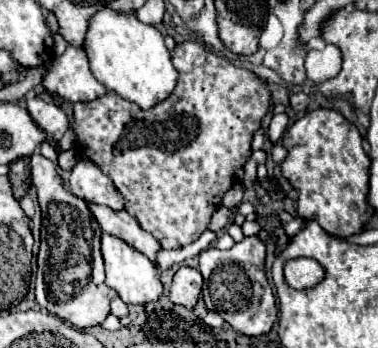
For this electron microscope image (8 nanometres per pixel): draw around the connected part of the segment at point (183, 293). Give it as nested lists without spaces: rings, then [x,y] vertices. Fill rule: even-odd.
[[[181,266],[173,276],[171,302],[193,310],[197,306],[201,286],[203,286],[203,278],[201,278],[199,270],[189,268],[189,266]]]

